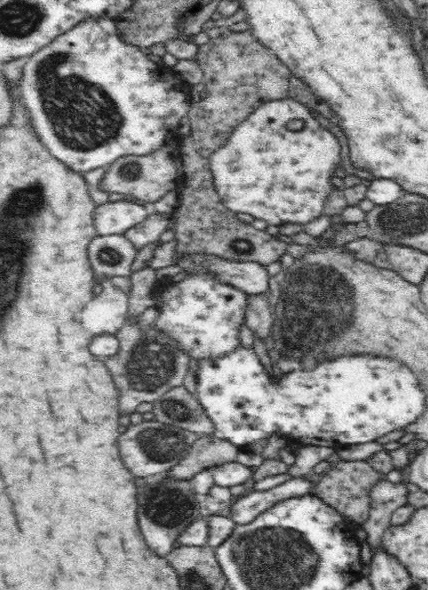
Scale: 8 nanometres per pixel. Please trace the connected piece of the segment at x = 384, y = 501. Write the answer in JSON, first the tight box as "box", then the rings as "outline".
{"box":[362,479,409,556],"outline":[[[386,479],[376,483],[371,491],[371,500],[373,500],[370,509],[369,519],[362,523],[362,529],[367,533],[366,544],[371,550],[371,556],[379,552],[381,533],[390,523],[390,515],[401,505],[409,501],[409,491],[405,483],[392,483]]]}

